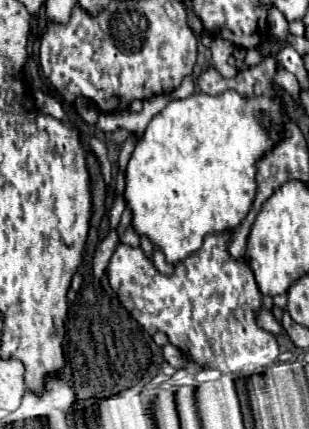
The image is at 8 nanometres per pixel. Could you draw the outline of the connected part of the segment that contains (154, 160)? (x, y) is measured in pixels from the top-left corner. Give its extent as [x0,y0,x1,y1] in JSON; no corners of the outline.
[124,91,292,263]

